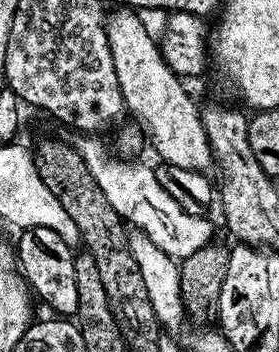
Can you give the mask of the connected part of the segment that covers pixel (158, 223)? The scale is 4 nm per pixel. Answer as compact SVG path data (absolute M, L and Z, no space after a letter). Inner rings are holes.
M79 135L74 138L73 144L90 170L91 177L95 178L95 183L103 190L104 197L124 222L144 232L157 249L161 249L163 253L178 261L186 259L201 248L210 246L214 239L212 239L213 225L208 216L187 213L159 185L157 172L152 166L133 163L137 161L119 157L111 159L106 147L97 139L100 138L93 135Z

